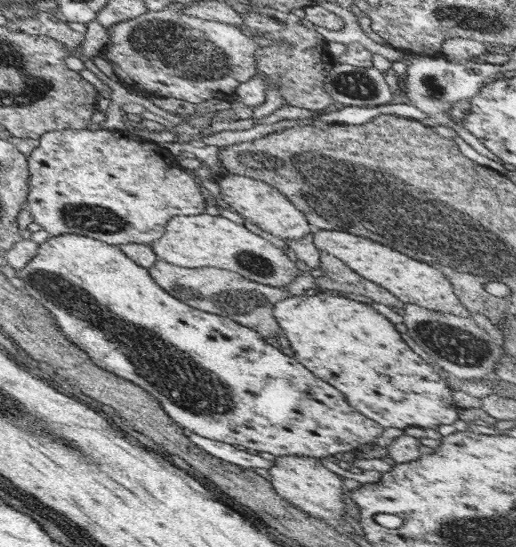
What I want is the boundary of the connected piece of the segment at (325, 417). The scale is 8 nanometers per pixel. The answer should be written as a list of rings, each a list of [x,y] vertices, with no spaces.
[[[62,235],[49,237],[46,242],[39,246],[37,255],[27,265],[23,266],[17,276],[25,282],[23,289],[34,300],[37,300],[55,318],[61,332],[77,346],[81,348],[89,360],[103,370],[121,376],[129,382],[144,388],[157,402],[161,408],[183,429],[193,431],[199,436],[225,442],[238,448],[257,450],[257,452],[269,452],[277,456],[311,456],[311,458],[325,458],[334,456],[339,452],[355,452],[359,446],[374,444],[375,439],[381,436],[384,427],[381,424],[367,418],[351,406],[346,398],[335,388],[313,376],[311,372],[298,364],[291,356],[283,354],[281,349],[272,346],[265,341],[261,333],[235,322],[229,317],[210,312],[201,312],[198,308],[188,306],[179,302],[177,298],[169,295],[157,282],[147,269],[130,260],[118,247],[110,245],[105,241],[97,241],[85,236]]]

